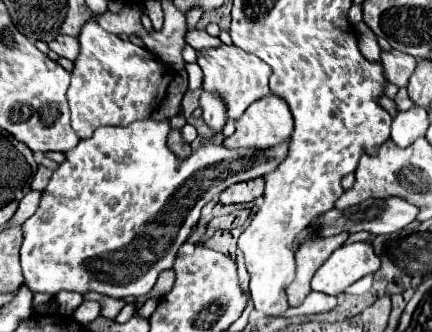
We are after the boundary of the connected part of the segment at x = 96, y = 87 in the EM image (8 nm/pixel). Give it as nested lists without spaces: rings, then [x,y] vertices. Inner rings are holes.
[[[95,17],[83,25],[79,45],[67,99],[71,107],[71,127],[81,139],[91,137],[93,131],[103,125],[125,127],[133,121],[149,119],[167,97],[167,87],[173,81],[175,71],[147,47],[137,47],[131,41],[101,29]]]

